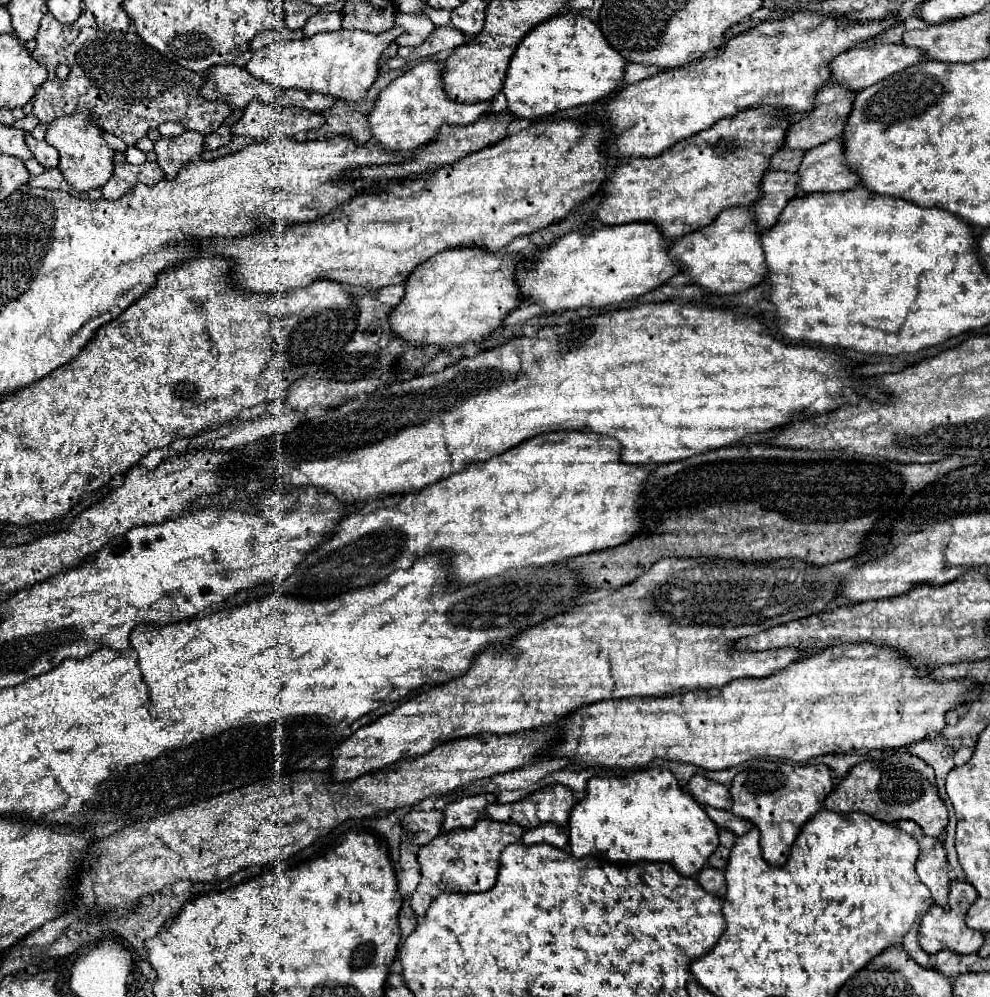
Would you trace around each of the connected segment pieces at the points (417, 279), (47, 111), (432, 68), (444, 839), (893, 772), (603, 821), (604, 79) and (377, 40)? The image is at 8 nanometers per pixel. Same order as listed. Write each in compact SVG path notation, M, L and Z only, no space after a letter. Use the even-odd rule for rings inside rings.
M470 245L442 251L414 269L406 281L406 297L390 313L390 325L402 339L420 345L480 343L524 301L516 285L518 263L516 255L494 255Z
M82 11L82 15L68 25L48 13L40 21L32 57L50 73L48 81L32 99L32 113L44 125L86 109L106 133L120 137L126 145L136 145L138 139L166 121L182 123L186 131L210 135L232 113L226 103L210 103L200 97L204 75L162 57L132 31L102 31L90 11ZM62 63L70 69L68 79L54 75Z
M422 61L408 73L394 79L380 93L370 113L370 131L386 151L414 151L436 139L442 125L468 125L482 117L488 107L490 101L472 105L452 101L442 85L442 65L436 61Z
M480 819L472 829L458 829L450 833L440 833L430 843L422 845L418 851L420 863L420 885L412 893L412 909L418 917L424 917L430 903L446 891L456 893L482 893L494 887L498 867L500 867L500 853L512 843L520 843L524 829L510 823L498 823L492 819Z
M900 751L884 761L862 761L848 771L848 775L824 799L824 807L836 813L862 811L886 823L900 819L916 821L930 837L940 837L948 825L948 809L938 795L934 771L922 759Z
M652 767L624 777L592 777L588 781L588 793L578 801L568 819L568 843L574 857L602 855L614 864L632 864L636 861L664 861L670 863L680 875L696 875L718 847L718 827L710 823L706 811L694 797L684 793L676 785L676 777L666 767Z
M562 13L534 27L518 45L504 81L508 109L520 119L550 117L578 105L606 99L624 83L628 61L604 39L604 33L588 17Z
M392 27L384 33L368 31L326 31L300 41L274 41L252 53L246 69L260 81L272 83L282 89L308 89L336 99L358 105L364 101L368 89L380 73L382 53L402 35L402 27Z

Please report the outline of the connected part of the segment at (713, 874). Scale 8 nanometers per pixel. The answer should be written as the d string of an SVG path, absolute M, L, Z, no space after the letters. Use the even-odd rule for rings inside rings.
M704 867L700 873L698 873L698 883L710 891L712 895L724 899L726 895L726 881L724 881L724 873L720 869L714 869L714 867Z

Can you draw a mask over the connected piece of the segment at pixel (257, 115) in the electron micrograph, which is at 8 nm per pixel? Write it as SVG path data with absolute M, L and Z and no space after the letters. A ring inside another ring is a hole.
M250 101L238 123L232 125L234 135L244 135L252 139L268 139L272 135L298 137L310 129L324 125L324 117L306 109L288 107L278 109L256 101Z

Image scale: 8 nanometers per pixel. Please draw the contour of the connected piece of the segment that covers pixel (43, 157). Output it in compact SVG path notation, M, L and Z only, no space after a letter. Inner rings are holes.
M26 133L26 145L40 165L44 165L46 169L58 167L58 151L52 145L48 145L46 141L36 141L30 133Z

